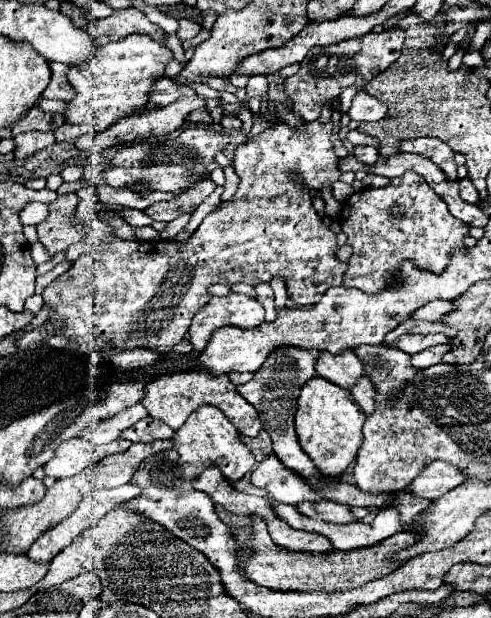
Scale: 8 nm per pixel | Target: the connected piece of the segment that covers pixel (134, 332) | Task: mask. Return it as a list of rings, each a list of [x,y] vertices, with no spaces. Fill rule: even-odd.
[[[324,109],[324,113],[316,121],[306,123],[304,133],[296,133],[288,125],[278,123],[276,127],[268,127],[266,131],[250,137],[246,145],[236,147],[234,171],[240,177],[236,199],[222,203],[218,211],[210,213],[188,241],[124,241],[116,237],[98,251],[82,255],[70,271],[54,279],[44,289],[44,301],[52,309],[50,317],[44,323],[44,329],[48,333],[72,339],[74,345],[70,347],[70,351],[88,355],[122,353],[138,347],[166,355],[184,339],[192,321],[190,315],[196,315],[196,311],[200,311],[200,307],[204,307],[208,299],[212,299],[208,285],[258,285],[270,283],[274,277],[282,277],[286,281],[288,297],[298,307],[316,305],[326,289],[342,285],[344,271],[348,269],[348,263],[336,257],[340,247],[336,233],[332,233],[328,225],[322,223],[316,209],[312,207],[312,195],[304,191],[306,187],[320,189],[322,185],[332,185],[340,179],[340,171],[336,167],[338,157],[330,143],[330,115],[332,111]],[[292,171],[298,171],[300,179],[296,179]],[[52,321],[60,323],[58,331],[50,327]]]

